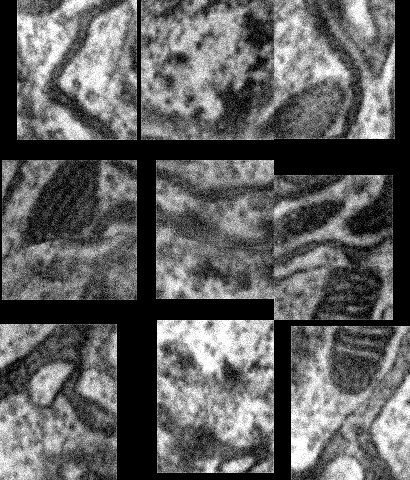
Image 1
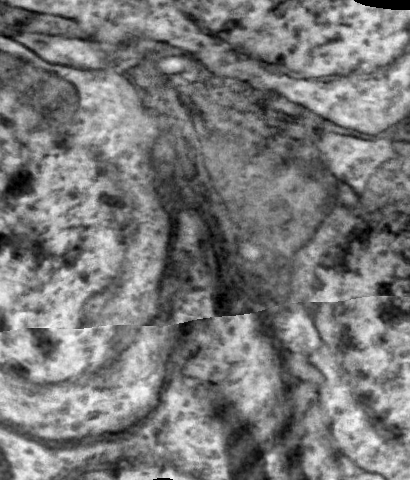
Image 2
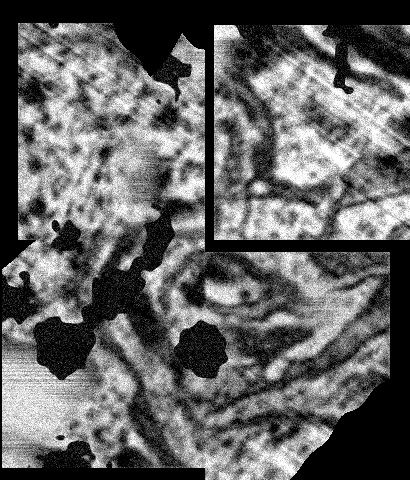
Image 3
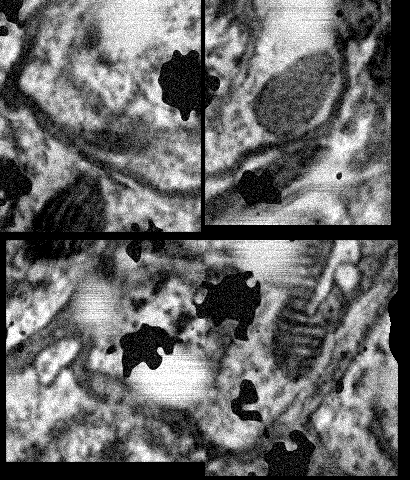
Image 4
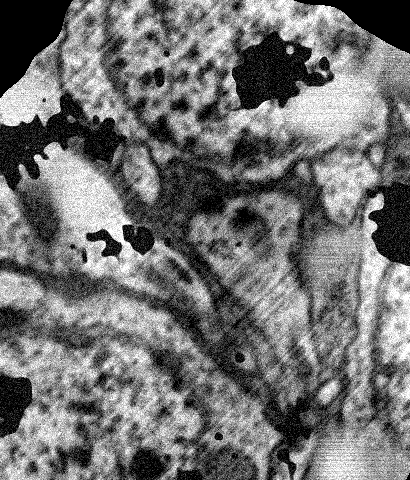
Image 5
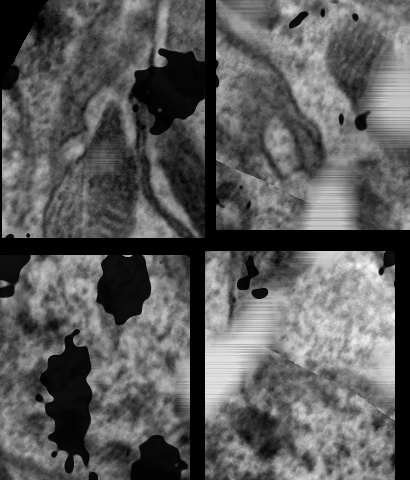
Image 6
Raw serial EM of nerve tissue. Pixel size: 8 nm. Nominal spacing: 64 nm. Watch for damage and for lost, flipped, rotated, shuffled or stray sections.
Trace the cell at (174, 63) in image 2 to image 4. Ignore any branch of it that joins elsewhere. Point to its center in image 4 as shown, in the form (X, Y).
(348, 277)

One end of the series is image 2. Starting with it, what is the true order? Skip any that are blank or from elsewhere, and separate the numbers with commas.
2, 5, 3, 6, 4, 1

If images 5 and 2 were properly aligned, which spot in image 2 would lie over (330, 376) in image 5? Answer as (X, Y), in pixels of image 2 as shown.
(192, 71)

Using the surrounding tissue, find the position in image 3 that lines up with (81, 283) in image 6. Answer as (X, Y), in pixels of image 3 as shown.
(192, 143)

